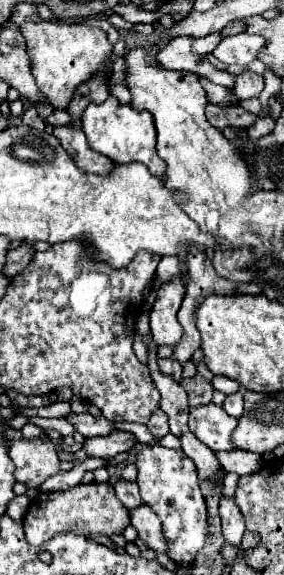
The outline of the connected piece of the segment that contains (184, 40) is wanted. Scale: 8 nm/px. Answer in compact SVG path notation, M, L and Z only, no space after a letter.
M175 37L165 49L161 49L155 57L157 63L161 63L167 69L181 69L181 71L193 71L197 73L199 63L205 57L199 57L193 53L193 45L195 39L193 37Z

